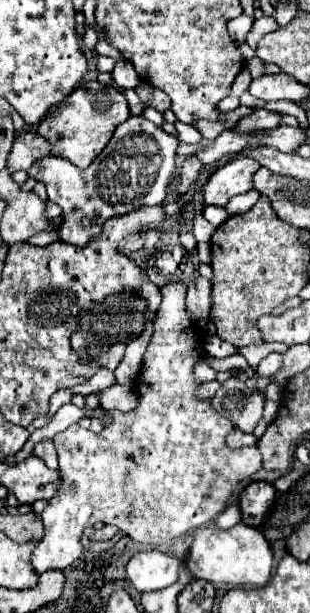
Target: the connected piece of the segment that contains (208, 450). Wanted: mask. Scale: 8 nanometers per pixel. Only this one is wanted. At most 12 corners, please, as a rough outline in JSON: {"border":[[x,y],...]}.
{"border":[[161,286],[137,408],[53,438],[37,574],[113,524],[161,546],[261,470],[197,398],[205,334]]}

